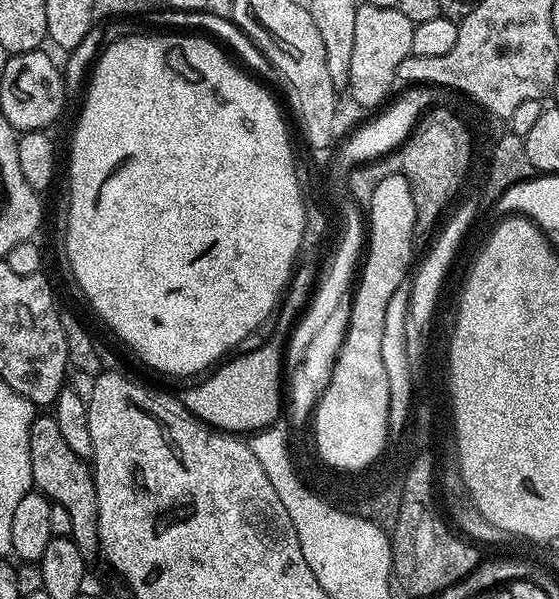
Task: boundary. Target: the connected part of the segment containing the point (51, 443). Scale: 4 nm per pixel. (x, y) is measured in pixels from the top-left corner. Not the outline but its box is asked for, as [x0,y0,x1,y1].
[29,415,99,549]

